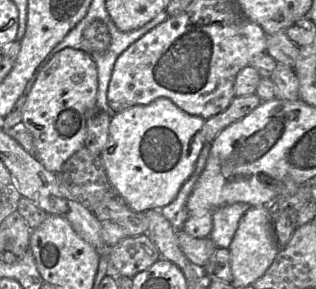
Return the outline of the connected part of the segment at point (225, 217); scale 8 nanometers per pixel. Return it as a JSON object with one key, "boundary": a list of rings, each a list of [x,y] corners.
{"boundary":[[[243,202],[226,205],[216,209],[212,214],[213,228],[209,238],[217,248],[229,248],[240,219],[251,205]]]}

